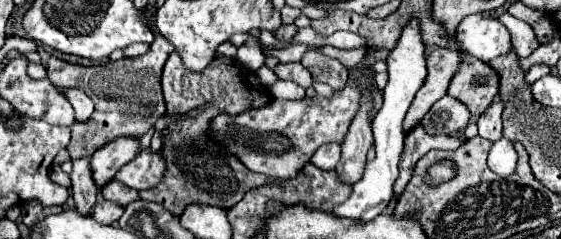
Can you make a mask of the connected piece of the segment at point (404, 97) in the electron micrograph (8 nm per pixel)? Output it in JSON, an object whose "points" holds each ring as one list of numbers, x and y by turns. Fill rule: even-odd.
{"points":[[412,17,406,27,402,29,402,35,396,43,396,47,392,49,390,57,388,57,388,85,382,91,384,95,384,105,378,111,378,115,374,117,372,129,374,129,374,149,376,149,376,157,374,161,366,163,366,171,362,175,362,179,358,183,354,183,354,191,352,195,338,207,334,207,334,215,338,217,348,217,348,219,362,219,362,221,370,221,376,215,380,215,386,205,390,203,390,199,394,197,394,181,398,177,398,163,400,163,400,155,404,151,404,119,406,119,406,111,410,109,410,103,414,101,414,95,420,91,422,83,426,81,426,55,424,55,424,43,422,43,422,29,420,29,420,19]]}

